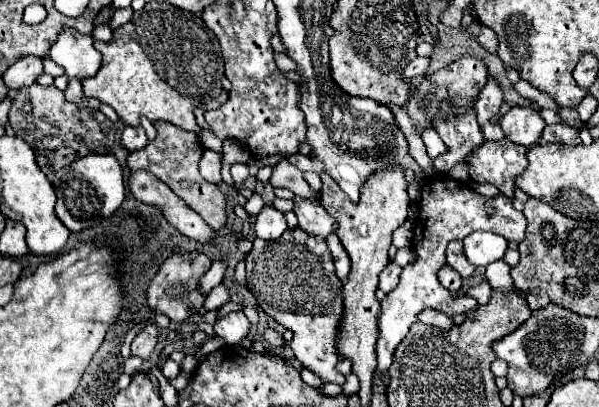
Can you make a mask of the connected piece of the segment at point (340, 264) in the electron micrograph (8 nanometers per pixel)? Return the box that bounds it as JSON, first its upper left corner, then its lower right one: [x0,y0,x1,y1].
[327,235,351,281]

